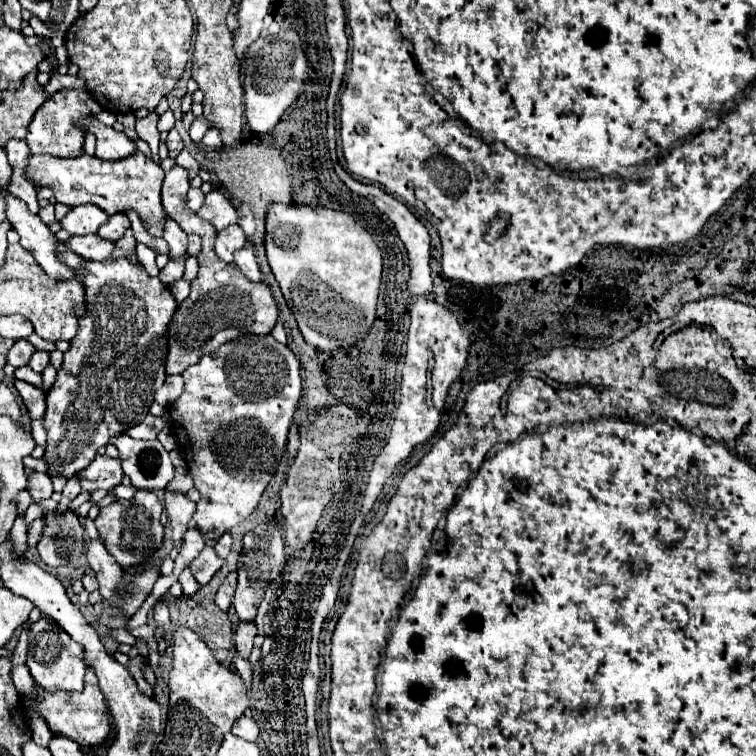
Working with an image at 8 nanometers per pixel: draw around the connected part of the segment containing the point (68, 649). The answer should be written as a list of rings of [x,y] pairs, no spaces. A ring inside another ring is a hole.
[[[38,620],[30,630],[30,648],[26,666],[30,668],[34,682],[40,688],[44,688],[44,692],[56,692],[56,690],[80,692],[84,688],[84,672],[86,672],[82,652],[84,648],[56,624],[52,624],[50,620]]]

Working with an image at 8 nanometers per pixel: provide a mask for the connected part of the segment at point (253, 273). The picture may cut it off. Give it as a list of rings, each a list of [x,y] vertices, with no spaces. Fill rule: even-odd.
[[[250,246],[238,250],[234,258],[236,258],[238,268],[242,270],[242,274],[244,274],[248,280],[252,280],[252,282],[260,282],[260,268],[258,268],[256,256],[254,256],[254,252],[252,252]]]

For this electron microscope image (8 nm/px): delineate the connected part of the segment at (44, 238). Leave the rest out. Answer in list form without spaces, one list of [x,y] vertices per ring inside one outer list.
[[[12,194],[6,196],[8,200],[8,220],[14,226],[14,230],[20,234],[20,244],[34,256],[34,260],[40,264],[40,268],[56,282],[64,282],[70,278],[76,278],[84,284],[86,290],[86,304],[88,312],[80,318],[80,328],[76,336],[70,342],[70,350],[64,352],[62,366],[58,368],[56,382],[46,392],[46,414],[44,414],[44,430],[46,430],[46,448],[44,448],[44,462],[48,464],[48,476],[64,476],[72,478],[76,472],[86,468],[100,446],[106,446],[108,440],[116,434],[126,432],[128,428],[140,424],[144,416],[148,414],[152,402],[154,402],[154,390],[160,388],[166,380],[166,354],[168,354],[168,324],[178,308],[178,302],[174,300],[170,288],[160,282],[160,278],[150,278],[142,268],[138,268],[130,256],[136,248],[136,238],[132,236],[132,230],[128,230],[118,242],[116,252],[104,262],[84,260],[82,268],[86,274],[80,274],[78,268],[68,268],[60,258],[56,256],[56,240],[54,234],[48,230],[48,226],[34,214],[28,212],[26,204]]]

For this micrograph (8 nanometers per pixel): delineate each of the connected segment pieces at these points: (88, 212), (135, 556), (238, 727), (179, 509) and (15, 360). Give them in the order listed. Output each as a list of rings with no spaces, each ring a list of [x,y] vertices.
[[[84,204],[70,208],[70,212],[60,220],[60,226],[70,234],[96,234],[104,220],[108,220],[108,214],[102,208]]]
[[[138,490],[132,500],[116,500],[104,508],[100,508],[100,514],[96,518],[98,534],[106,546],[106,550],[114,556],[114,560],[128,568],[136,564],[148,564],[154,550],[162,544],[164,538],[164,526],[160,524],[162,504],[156,494],[148,490]]]
[[[242,716],[240,720],[234,722],[232,734],[234,734],[234,736],[240,736],[240,738],[244,738],[244,740],[248,740],[248,742],[256,742],[260,730],[258,730],[258,724],[256,724],[252,718]]]
[[[166,488],[164,494],[164,508],[170,518],[170,526],[174,532],[174,544],[180,548],[182,546],[182,534],[188,530],[188,520],[192,518],[192,512],[196,510],[196,504],[188,500],[184,492],[172,492]]]
[[[16,340],[14,346],[10,348],[8,356],[6,356],[6,362],[12,364],[14,368],[26,366],[26,364],[30,362],[30,358],[32,358],[34,352],[36,352],[36,348],[34,348],[30,342],[26,342],[26,340]]]

